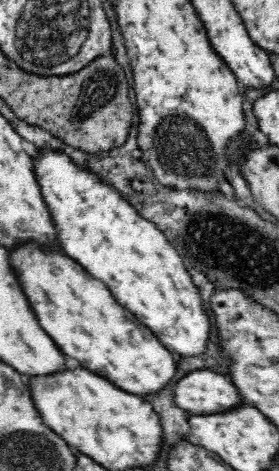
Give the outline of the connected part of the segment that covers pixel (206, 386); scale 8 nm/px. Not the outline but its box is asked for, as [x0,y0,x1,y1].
[172,369,242,415]

